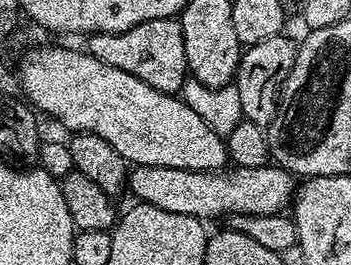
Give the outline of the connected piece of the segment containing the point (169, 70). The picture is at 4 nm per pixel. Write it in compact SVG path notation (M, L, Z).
M178 17L148 19L148 23L140 23L119 33L92 33L88 41L88 52L100 59L100 63L108 63L108 67L120 67L120 71L136 75L136 79L148 83L148 87L156 87L156 91L161 93L181 94L182 86L188 80L184 31Z

